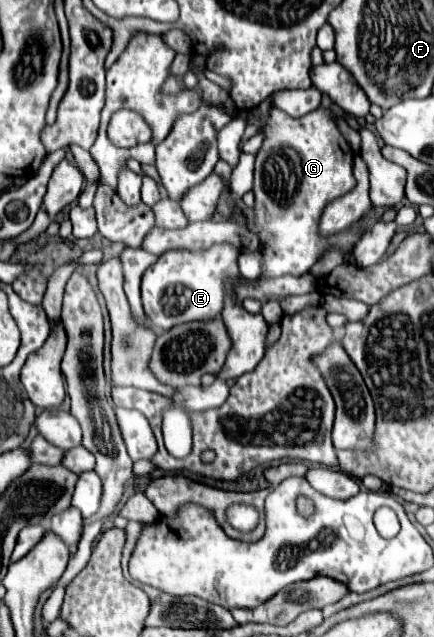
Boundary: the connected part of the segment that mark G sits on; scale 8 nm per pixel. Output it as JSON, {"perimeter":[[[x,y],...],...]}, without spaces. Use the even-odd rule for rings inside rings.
{"perimeter":[[[319,107],[303,117],[289,117],[279,109],[271,111],[271,117],[265,123],[265,141],[263,147],[257,153],[255,159],[255,185],[253,185],[253,193],[255,193],[255,205],[253,205],[253,233],[259,237],[263,249],[261,249],[261,267],[263,273],[259,279],[277,279],[283,275],[293,275],[293,277],[301,277],[311,273],[311,267],[317,263],[319,257],[323,257],[327,251],[337,249],[345,255],[353,253],[355,243],[359,243],[359,239],[371,229],[371,225],[377,223],[377,213],[375,207],[371,207],[371,211],[367,211],[363,215],[363,225],[361,227],[347,227],[335,235],[327,235],[323,237],[319,233],[319,221],[323,215],[323,209],[335,201],[341,195],[347,195],[353,187],[355,187],[355,177],[353,177],[353,151],[349,147],[349,143],[345,141],[345,137],[341,135],[333,113],[325,107]]]}

